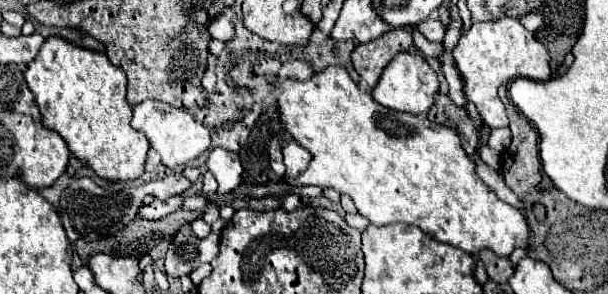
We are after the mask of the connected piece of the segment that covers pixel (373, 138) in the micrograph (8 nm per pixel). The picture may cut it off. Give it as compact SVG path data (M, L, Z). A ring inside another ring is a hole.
M328 66L314 74L310 80L274 80L278 90L276 102L280 108L282 130L300 146L308 148L312 162L300 178L290 184L314 184L320 188L332 188L338 194L346 194L356 204L358 212L370 220L370 224L410 224L424 230L424 234L438 242L456 246L468 254L476 254L482 248L490 248L498 256L510 256L516 246L528 246L530 228L520 210L502 202L476 174L474 162L460 146L460 138L454 130L430 122L426 116L412 116L406 112L392 112L380 106L370 90L360 90L350 78L346 68Z

